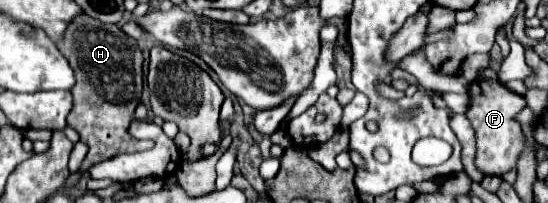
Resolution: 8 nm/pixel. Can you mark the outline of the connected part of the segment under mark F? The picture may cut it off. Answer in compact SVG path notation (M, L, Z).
M474 79L468 87L470 107L466 117L470 119L476 131L476 167L484 175L502 175L516 167L518 155L524 149L524 135L516 115L526 107L526 99L522 95L506 89L498 79Z

